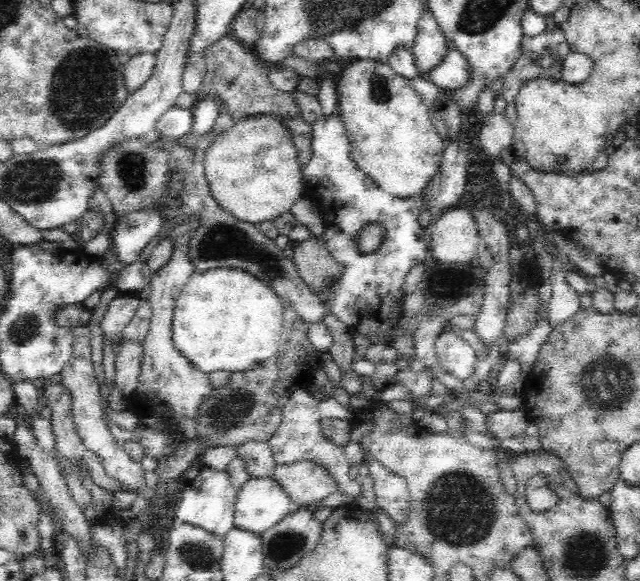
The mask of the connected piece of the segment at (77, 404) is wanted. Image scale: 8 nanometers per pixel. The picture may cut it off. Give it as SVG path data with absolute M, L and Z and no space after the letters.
M76 325L72 329L72 359L64 365L62 373L60 373L60 385L70 393L70 415L74 421L74 429L76 429L76 437L80 439L80 443L98 457L98 461L104 465L106 475L110 479L114 479L120 485L132 485L132 487L146 487L144 483L144 471L140 461L134 461L126 449L124 449L124 441L116 441L114 433L110 431L110 419L104 415L104 407L102 407L102 387L98 387L96 383L96 375L94 375L94 363L92 363L92 351L90 351L90 327L84 325Z

